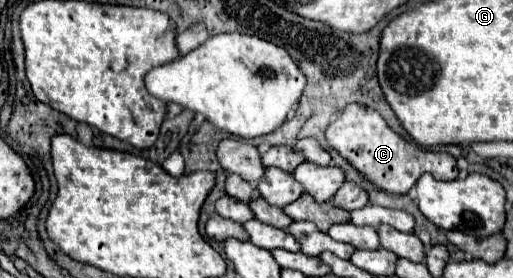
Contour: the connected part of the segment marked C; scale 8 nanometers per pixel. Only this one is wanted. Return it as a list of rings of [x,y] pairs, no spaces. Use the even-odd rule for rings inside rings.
[[[347,105],[339,119],[325,129],[327,143],[347,159],[367,181],[371,181],[379,191],[391,195],[407,195],[407,191],[417,183],[423,173],[431,173],[435,179],[453,181],[457,177],[455,157],[447,151],[425,151],[419,145],[413,145],[401,139],[391,131],[385,119],[371,107],[365,105]]]

